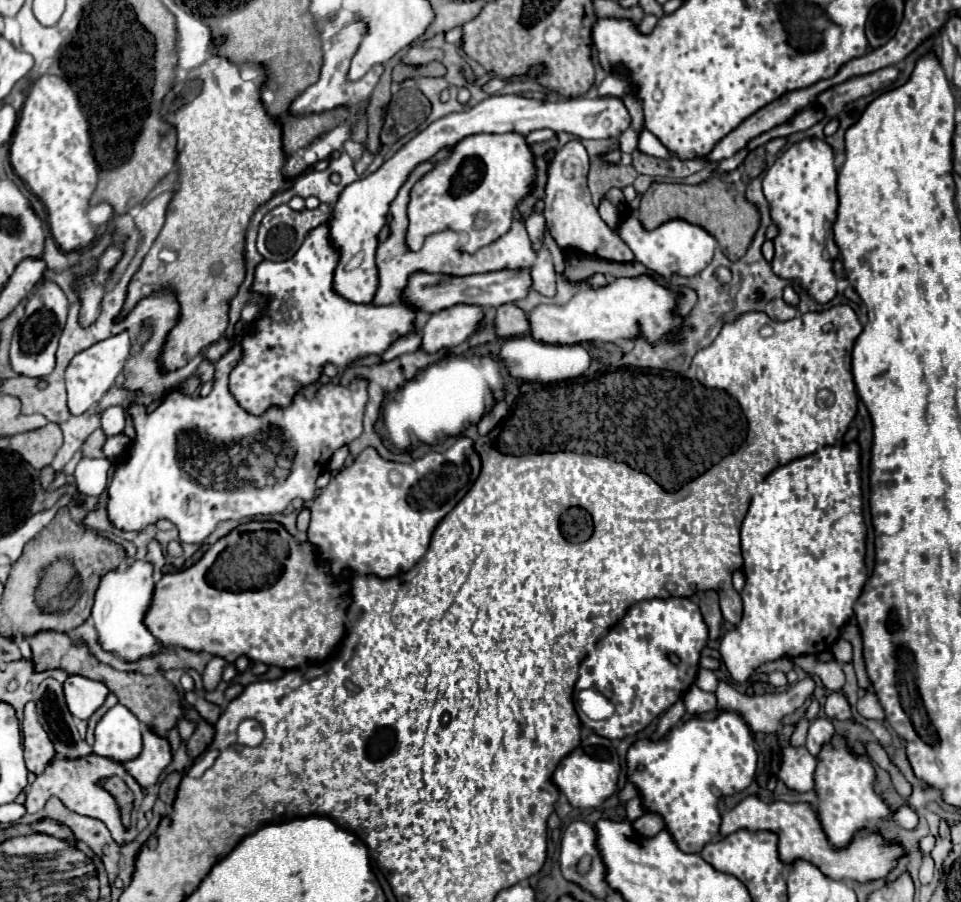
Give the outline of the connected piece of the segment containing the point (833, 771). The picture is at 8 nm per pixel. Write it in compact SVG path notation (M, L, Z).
M833 734L833 738L821 748L817 754L817 768L815 768L815 794L819 798L815 812L819 814L819 824L827 834L827 840L835 850L847 848L855 832L865 830L869 824L879 820L885 814L883 800L875 794L875 768L869 758L855 756L847 748L845 736Z

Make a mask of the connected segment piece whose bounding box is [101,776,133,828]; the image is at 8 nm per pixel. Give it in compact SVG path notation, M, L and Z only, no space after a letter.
M117 776L111 778L103 778L101 786L111 792L111 796L117 800L119 808L121 808L121 818L123 818L123 826L129 828L131 826L131 804L133 804L133 792L125 786L125 782Z

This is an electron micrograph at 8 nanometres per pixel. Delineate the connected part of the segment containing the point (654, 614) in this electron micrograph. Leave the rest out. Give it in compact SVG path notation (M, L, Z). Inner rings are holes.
M653 598L637 602L587 654L575 684L576 692L595 684L615 704L615 714L601 722L581 716L581 724L611 740L641 732L687 694L697 678L701 650L707 640L709 628L697 602L691 598ZM669 654L679 658L677 664L669 660Z

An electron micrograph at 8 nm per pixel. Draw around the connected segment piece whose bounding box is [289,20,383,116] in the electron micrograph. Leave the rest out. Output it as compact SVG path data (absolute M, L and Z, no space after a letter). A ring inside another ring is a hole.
M355 20L355 24L349 24L345 26L341 32L335 34L333 38L333 48L323 56L323 66L321 66L321 74L319 74L319 80L315 84L311 84L303 94L299 94L291 106L289 106L289 114L293 116L305 116L305 114L321 114L325 110L335 110L339 106L345 106L345 108L355 108L359 106L361 110L365 110L367 102L369 102L369 96L373 92L373 88L377 86L379 82L379 76L383 74L383 66L375 66L371 68L365 78L361 78L359 82L349 82L345 76L347 76L347 68L349 68L349 62L357 50L357 44L361 42L365 34L365 26L361 22Z

